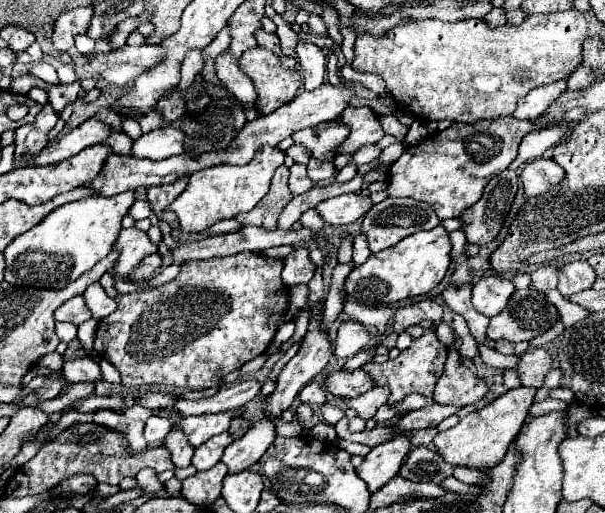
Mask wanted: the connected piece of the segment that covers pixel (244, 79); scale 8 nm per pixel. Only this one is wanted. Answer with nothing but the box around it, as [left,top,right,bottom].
[215,53,261,122]

